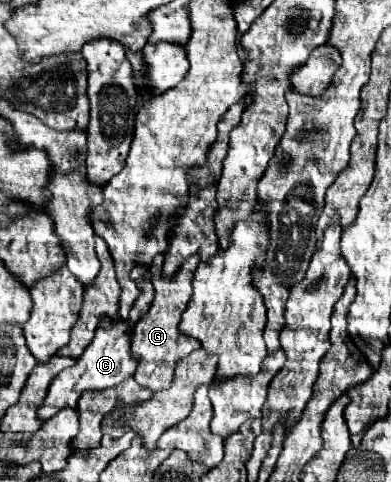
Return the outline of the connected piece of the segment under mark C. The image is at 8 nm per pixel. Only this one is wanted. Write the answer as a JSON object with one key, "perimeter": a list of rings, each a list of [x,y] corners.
{"perimeter":[[[109,316],[101,318],[95,338],[89,344],[89,348],[85,348],[85,352],[81,354],[81,360],[77,360],[75,366],[65,368],[63,372],[59,372],[53,378],[53,382],[47,390],[47,398],[41,404],[41,408],[37,410],[41,420],[55,416],[65,406],[75,408],[77,400],[81,398],[81,394],[85,390],[103,390],[103,388],[117,386],[119,382],[123,382],[125,378],[129,378],[135,372],[137,360],[133,360],[133,352],[129,352],[129,328],[133,328],[131,320],[123,320],[119,316],[117,318],[109,318]]]}

